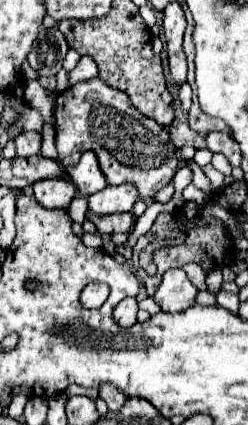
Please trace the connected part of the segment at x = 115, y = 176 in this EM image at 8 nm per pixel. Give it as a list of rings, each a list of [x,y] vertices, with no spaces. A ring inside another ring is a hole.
[[[99,78],[79,82],[55,100],[55,142],[59,158],[65,166],[79,162],[83,152],[93,150],[99,158],[99,166],[111,186],[133,182],[139,188],[141,198],[153,198],[155,192],[169,184],[177,172],[175,146],[167,144],[169,132],[155,120],[139,114],[129,102],[127,94],[101,82]]]

